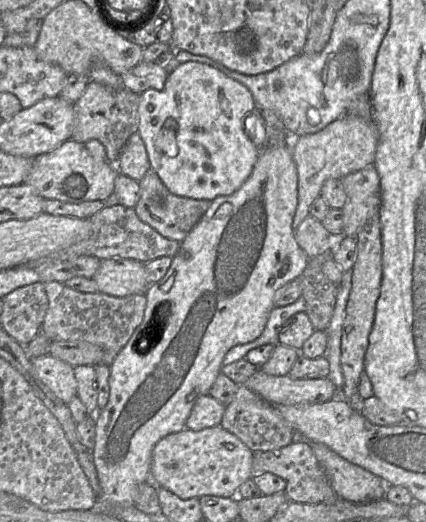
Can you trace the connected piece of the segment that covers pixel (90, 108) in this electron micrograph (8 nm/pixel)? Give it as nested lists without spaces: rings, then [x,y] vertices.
[[[90,80],[83,95],[73,105],[74,128],[71,138],[83,144],[91,139],[99,140],[106,149],[106,160],[112,164],[116,164],[128,139],[134,133],[138,133],[139,100],[140,94],[125,87],[113,88]]]

